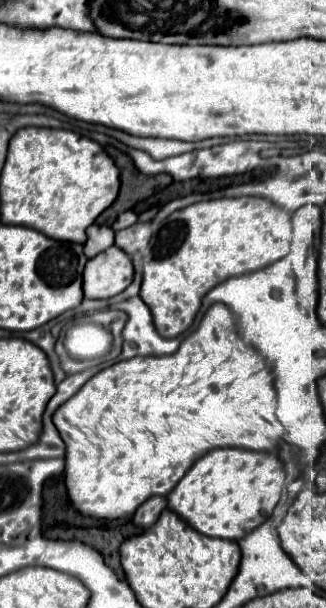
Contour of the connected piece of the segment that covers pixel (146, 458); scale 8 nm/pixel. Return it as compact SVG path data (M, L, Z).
M213 304L201 324L197 326L195 332L191 332L183 342L181 348L175 354L169 356L143 356L143 358L129 358L129 360L121 360L101 372L97 372L75 396L71 396L65 404L61 404L55 410L53 416L53 424L59 430L61 440L65 442L65 486L67 486L67 496L71 500L71 504L75 506L77 512L97 518L97 520L117 520L123 516L131 516L139 504L143 504L147 498L151 496L167 496L175 484L183 478L183 474L193 466L193 462L197 458L201 458L205 452L215 450L215 448L223 448L223 446L231 446L231 448L247 448L247 450L265 450L271 452L273 448L277 448L279 440L283 438L285 430L281 426L281 422L275 416L275 408L277 408L277 394L273 388L273 378L271 372L263 360L263 356L253 350L251 346L247 346L235 332L233 326L233 316L229 312L229 308L225 304Z

